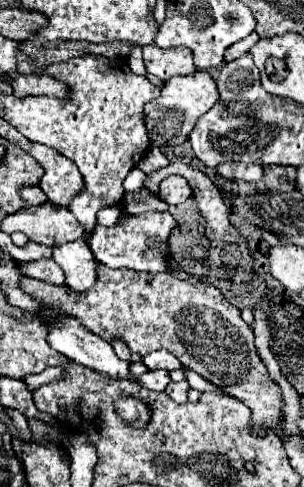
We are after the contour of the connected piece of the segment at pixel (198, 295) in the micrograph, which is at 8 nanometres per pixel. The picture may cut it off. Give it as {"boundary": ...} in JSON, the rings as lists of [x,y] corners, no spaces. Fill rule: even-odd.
{"boundary":[[[97,264],[97,274],[95,286],[83,294],[75,294],[67,286],[53,286],[33,278],[25,278],[23,288],[31,292],[35,300],[73,314],[85,328],[91,328],[105,340],[121,336],[131,352],[141,356],[161,348],[171,352],[185,368],[197,372],[227,396],[247,404],[253,416],[253,428],[263,426],[275,430],[283,440],[283,402],[279,386],[271,382],[267,368],[255,350],[253,330],[243,322],[239,308],[223,298],[219,288],[207,282],[191,284],[173,274],[147,274],[127,268],[107,268],[103,264]]]}

